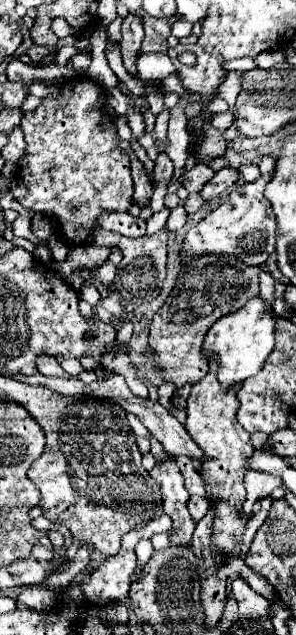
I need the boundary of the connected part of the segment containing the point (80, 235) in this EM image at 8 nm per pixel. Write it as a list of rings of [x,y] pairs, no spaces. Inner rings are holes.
[[[81,78],[75,82],[65,82],[63,90],[53,94],[53,98],[43,98],[41,106],[27,112],[21,120],[27,142],[27,168],[21,174],[23,182],[29,186],[29,194],[21,198],[19,204],[43,216],[59,218],[61,234],[71,246],[87,244],[87,240],[97,232],[93,222],[103,208],[127,212],[133,204],[129,158],[125,158],[117,146],[117,128],[115,124],[99,128],[105,106],[105,90],[89,78]],[[117,184],[119,194],[111,194]]]

